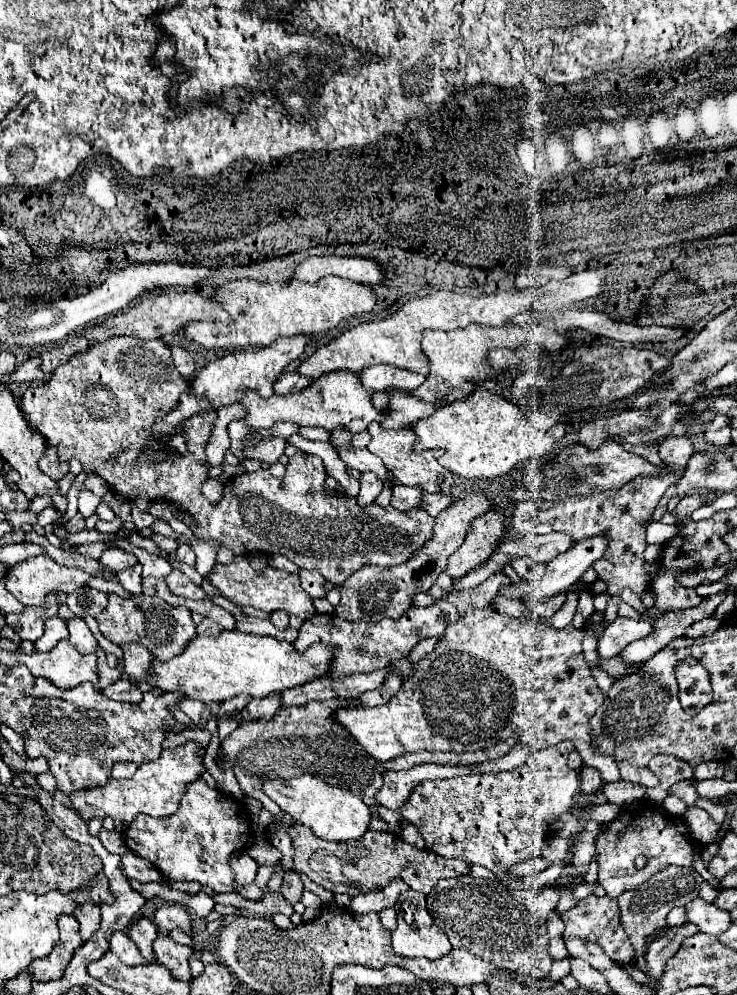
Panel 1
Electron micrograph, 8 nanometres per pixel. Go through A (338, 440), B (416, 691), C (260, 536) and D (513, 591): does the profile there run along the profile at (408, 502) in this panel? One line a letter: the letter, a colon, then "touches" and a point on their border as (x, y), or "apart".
A: apart
B: apart
C: touches (402, 510)
D: apart

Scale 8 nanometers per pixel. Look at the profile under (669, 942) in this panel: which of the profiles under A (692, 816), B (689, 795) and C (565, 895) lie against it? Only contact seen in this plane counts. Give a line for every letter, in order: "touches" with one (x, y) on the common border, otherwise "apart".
A: apart
B: apart
C: apart

